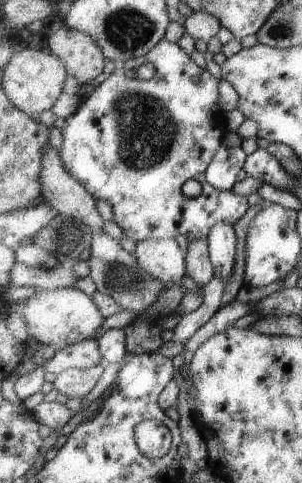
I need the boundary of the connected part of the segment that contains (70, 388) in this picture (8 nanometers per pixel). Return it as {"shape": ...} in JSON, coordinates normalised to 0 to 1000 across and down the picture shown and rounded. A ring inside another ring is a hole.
{"shape":[[[331,752],[325,758],[298,764],[232,762],[189,776],[175,799],[228,826],[278,828],[305,812],[305,803],[331,791],[344,764],[344,752]]]}

